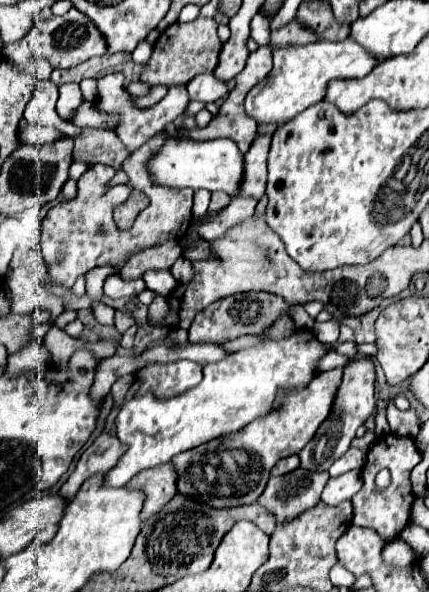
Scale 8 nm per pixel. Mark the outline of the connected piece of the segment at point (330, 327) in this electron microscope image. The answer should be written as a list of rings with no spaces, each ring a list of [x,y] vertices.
[[[335,319],[327,322],[316,322],[313,328],[315,337],[323,344],[333,345],[340,333],[340,324]]]

